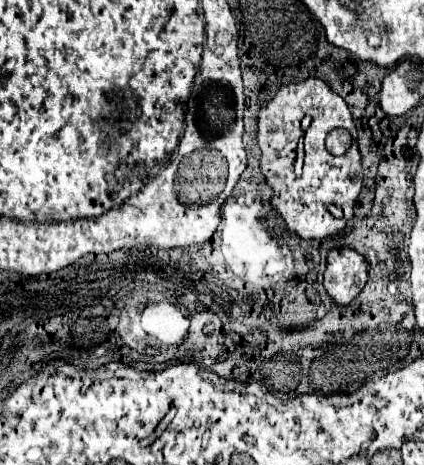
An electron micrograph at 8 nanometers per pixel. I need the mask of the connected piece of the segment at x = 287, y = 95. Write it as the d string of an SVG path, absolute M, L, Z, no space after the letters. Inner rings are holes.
M305 79L301 83L289 83L281 87L277 95L269 101L269 105L259 111L259 117L257 117L257 145L261 149L261 171L273 189L271 207L283 219L285 231L301 239L325 239L343 231L347 221L353 217L353 209L355 209L359 191L363 187L363 169L361 169L357 143L353 143L349 153L341 157L335 157L325 149L325 137L335 127L345 127L355 137L355 123L345 99L335 91L331 91L331 87L321 79ZM307 115L311 117L311 125L303 135L301 121ZM329 205L337 205L339 209L343 209L343 217L341 219L333 217L329 213Z

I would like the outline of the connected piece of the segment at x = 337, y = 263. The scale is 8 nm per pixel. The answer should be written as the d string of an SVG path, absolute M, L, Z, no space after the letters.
M353 249L331 251L325 269L325 291L339 305L347 307L367 283L367 261Z

